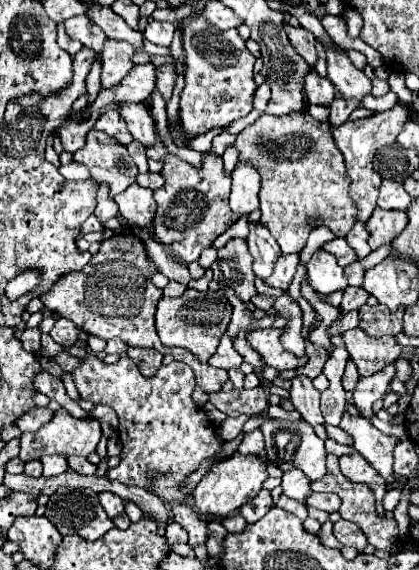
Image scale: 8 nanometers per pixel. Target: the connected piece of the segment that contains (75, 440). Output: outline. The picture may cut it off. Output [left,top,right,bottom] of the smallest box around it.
[20,410,102,462]

